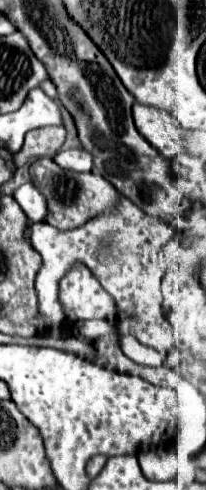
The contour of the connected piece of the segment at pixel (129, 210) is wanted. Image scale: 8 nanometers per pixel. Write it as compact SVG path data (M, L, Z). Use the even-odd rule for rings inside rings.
M121 196L121 204L117 206L117 212L115 214L109 214L107 218L105 216L99 216L99 218L93 218L91 222L75 228L75 230L55 230L51 224L33 224L31 226L31 244L33 248L41 254L43 258L43 266L37 274L37 280L35 280L35 288L37 288L37 294L39 294L39 310L43 312L43 320L47 326L57 326L63 320L63 308L61 308L61 302L59 302L59 280L73 268L73 264L77 262L83 262L91 274L99 280L99 284L115 298L117 302L117 314L114 319L111 321L113 324L113 334L107 336L107 338L99 338L93 346L99 354L99 360L93 360L105 368L113 368L117 372L127 372L127 374L135 374L135 376L141 376L145 378L147 382L151 384L157 384L157 386L177 386L177 372L167 368L167 366L161 366L161 368L145 368L145 366L139 366L135 364L133 360L129 360L121 348L119 348L119 336L123 332L128 332L133 334L136 339L143 344L143 346L149 346L161 354L167 354L173 350L175 346L175 334L173 334L173 326L171 322L167 320L167 316L163 314L163 310L159 308L159 316L143 316L143 295L137 295L141 292L141 282L145 282L145 276L149 274L149 268L155 266L155 258L161 258L161 248L173 238L175 234L175 228L167 222L161 222L161 218L153 218L151 214L145 214L141 208L133 206L133 202L129 202L127 198Z

